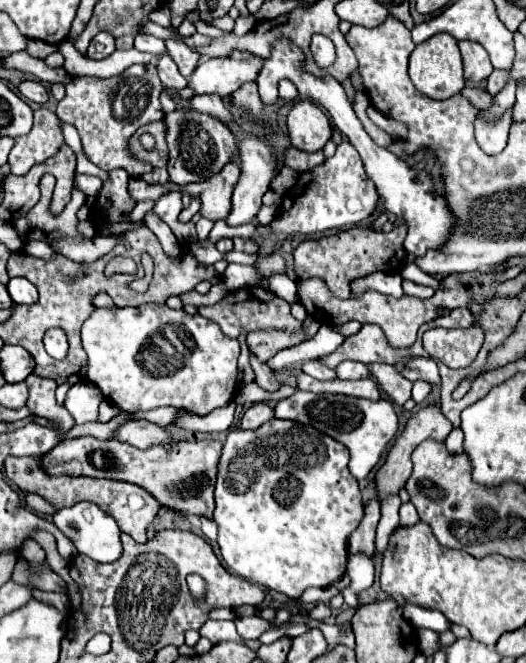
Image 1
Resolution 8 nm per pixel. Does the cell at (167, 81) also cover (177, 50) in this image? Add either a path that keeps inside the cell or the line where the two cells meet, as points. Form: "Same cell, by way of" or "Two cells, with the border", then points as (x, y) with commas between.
Two cells, with the border (167, 54), (170, 57), (172, 57), (174, 63), (176, 63), (176, 65), (178, 66), (180, 73), (189, 78)

